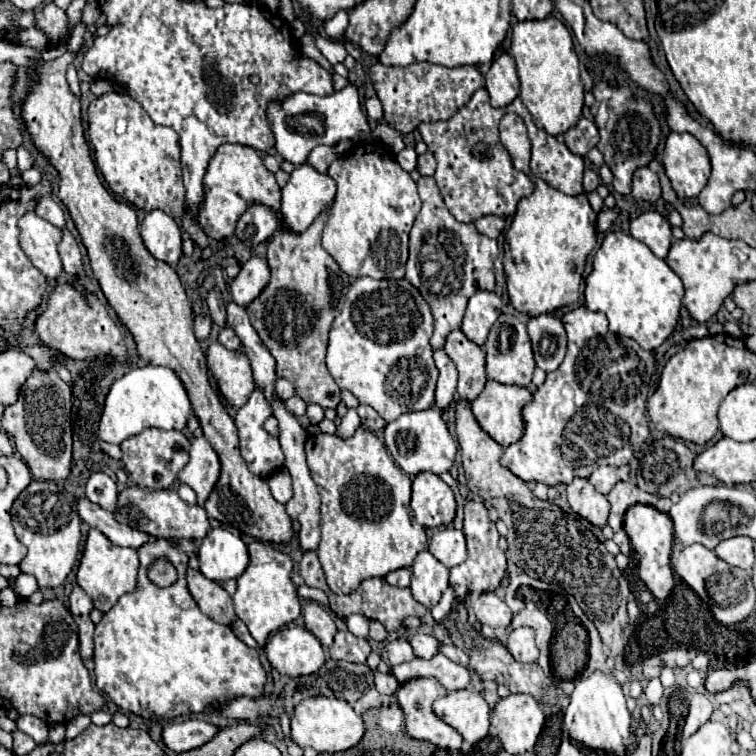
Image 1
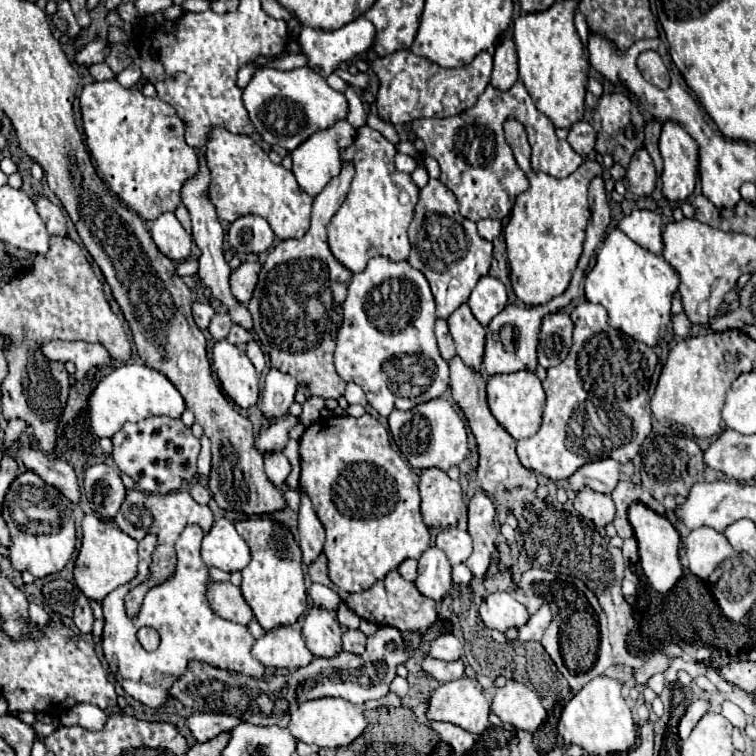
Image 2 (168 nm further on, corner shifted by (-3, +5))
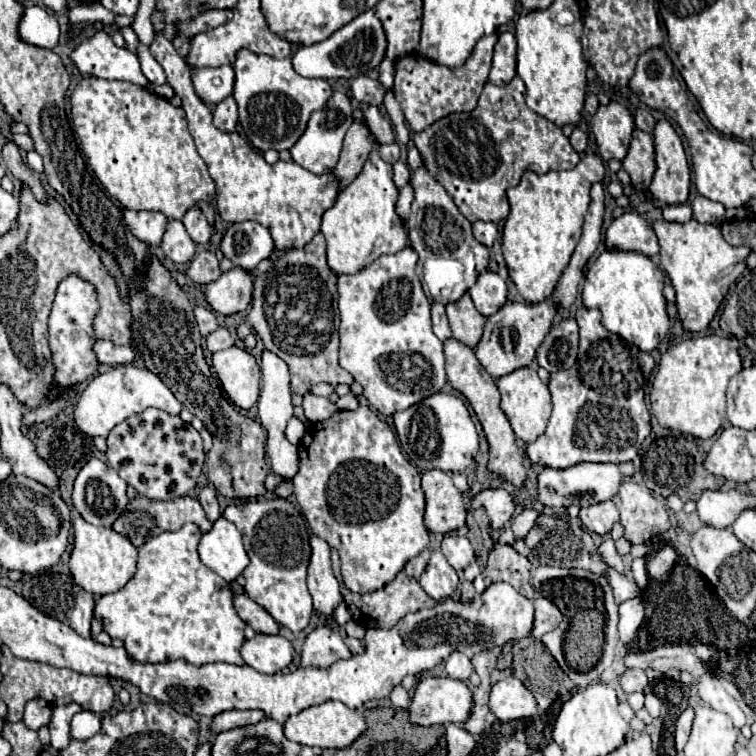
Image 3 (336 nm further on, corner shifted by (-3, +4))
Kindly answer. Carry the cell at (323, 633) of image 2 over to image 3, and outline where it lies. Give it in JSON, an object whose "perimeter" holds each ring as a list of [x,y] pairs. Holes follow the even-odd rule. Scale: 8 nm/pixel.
{"perimeter":[[[333,626],[315,628],[303,644],[301,666],[305,668],[329,668],[337,660],[347,660],[351,656],[347,644]]]}

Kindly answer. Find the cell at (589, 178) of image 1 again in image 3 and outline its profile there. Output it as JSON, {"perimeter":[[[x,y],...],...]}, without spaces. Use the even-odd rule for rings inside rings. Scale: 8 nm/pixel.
{"perimeter":[[[595,182],[591,186],[591,204],[589,204],[589,214],[583,226],[583,236],[571,256],[569,266],[565,268],[563,276],[557,282],[555,294],[539,304],[517,304],[517,302],[507,302],[499,312],[495,312],[493,316],[487,318],[485,324],[485,332],[479,340],[479,344],[475,346],[475,356],[481,362],[481,366],[497,380],[517,368],[529,366],[531,360],[535,358],[535,352],[539,348],[539,344],[543,342],[545,334],[549,332],[553,318],[557,314],[557,308],[569,308],[577,296],[577,284],[583,276],[583,266],[587,264],[589,256],[595,252],[597,244],[601,242],[601,220],[605,213],[605,192],[601,182]]]}

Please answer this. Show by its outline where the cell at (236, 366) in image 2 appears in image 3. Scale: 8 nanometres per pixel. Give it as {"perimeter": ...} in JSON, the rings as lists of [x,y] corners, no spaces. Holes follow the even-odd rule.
{"perimeter":[[[231,346],[227,350],[215,352],[213,368],[225,394],[235,406],[249,410],[253,404],[257,404],[261,372],[257,360],[247,350]]]}

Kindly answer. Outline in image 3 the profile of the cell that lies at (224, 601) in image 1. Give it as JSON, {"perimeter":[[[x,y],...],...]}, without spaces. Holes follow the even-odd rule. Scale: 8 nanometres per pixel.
{"perimeter":[[[235,594],[235,608],[243,622],[247,622],[255,632],[259,634],[277,634],[279,624],[273,620],[273,616],[261,608],[257,602],[253,602],[245,594]]]}

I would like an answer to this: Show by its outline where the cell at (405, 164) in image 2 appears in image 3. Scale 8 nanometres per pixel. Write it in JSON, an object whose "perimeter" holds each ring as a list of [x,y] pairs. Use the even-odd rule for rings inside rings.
{"perimeter":[[[403,162],[393,164],[393,182],[397,188],[403,188],[409,182],[409,168]]]}

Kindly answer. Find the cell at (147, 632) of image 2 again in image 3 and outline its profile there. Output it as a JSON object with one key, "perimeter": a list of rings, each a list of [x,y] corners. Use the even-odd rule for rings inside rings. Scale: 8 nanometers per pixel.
{"perimeter":[[[137,496],[135,500],[131,500],[127,504],[125,512],[117,518],[117,522],[113,524],[113,530],[123,534],[123,536],[127,536],[135,546],[141,546],[149,536],[157,536],[157,534],[161,534],[165,530],[177,530],[177,528],[181,528],[187,522],[197,524],[201,528],[201,532],[209,532],[209,528],[213,526],[207,520],[207,516],[205,516],[205,512],[203,512],[203,508],[201,508],[197,498],[181,496],[181,498],[175,498],[175,500],[159,502],[159,500],[149,500],[149,498]]]}

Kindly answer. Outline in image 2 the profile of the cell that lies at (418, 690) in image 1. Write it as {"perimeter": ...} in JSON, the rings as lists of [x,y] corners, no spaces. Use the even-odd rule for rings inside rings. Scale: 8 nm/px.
{"perimeter":[[[429,721],[429,727],[441,735],[441,741],[453,747],[455,753],[465,753],[473,747],[473,735],[467,733],[465,729],[451,725],[451,723],[441,723],[441,721]]]}

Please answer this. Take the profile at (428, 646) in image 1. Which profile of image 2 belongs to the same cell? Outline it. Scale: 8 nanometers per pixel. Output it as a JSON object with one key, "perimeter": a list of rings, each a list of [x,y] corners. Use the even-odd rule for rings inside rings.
{"perimeter":[[[443,633],[429,641],[429,655],[441,661],[455,661],[463,655],[463,643],[455,635]]]}

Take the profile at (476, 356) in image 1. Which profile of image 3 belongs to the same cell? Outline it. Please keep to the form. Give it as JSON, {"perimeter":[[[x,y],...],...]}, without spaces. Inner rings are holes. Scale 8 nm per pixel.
{"perimeter":[[[465,292],[465,296],[461,296],[461,300],[447,304],[447,318],[449,318],[449,326],[453,330],[453,338],[475,348],[475,344],[481,340],[481,334],[483,334],[485,316],[481,316],[477,312],[477,308],[473,306],[469,292]]]}

